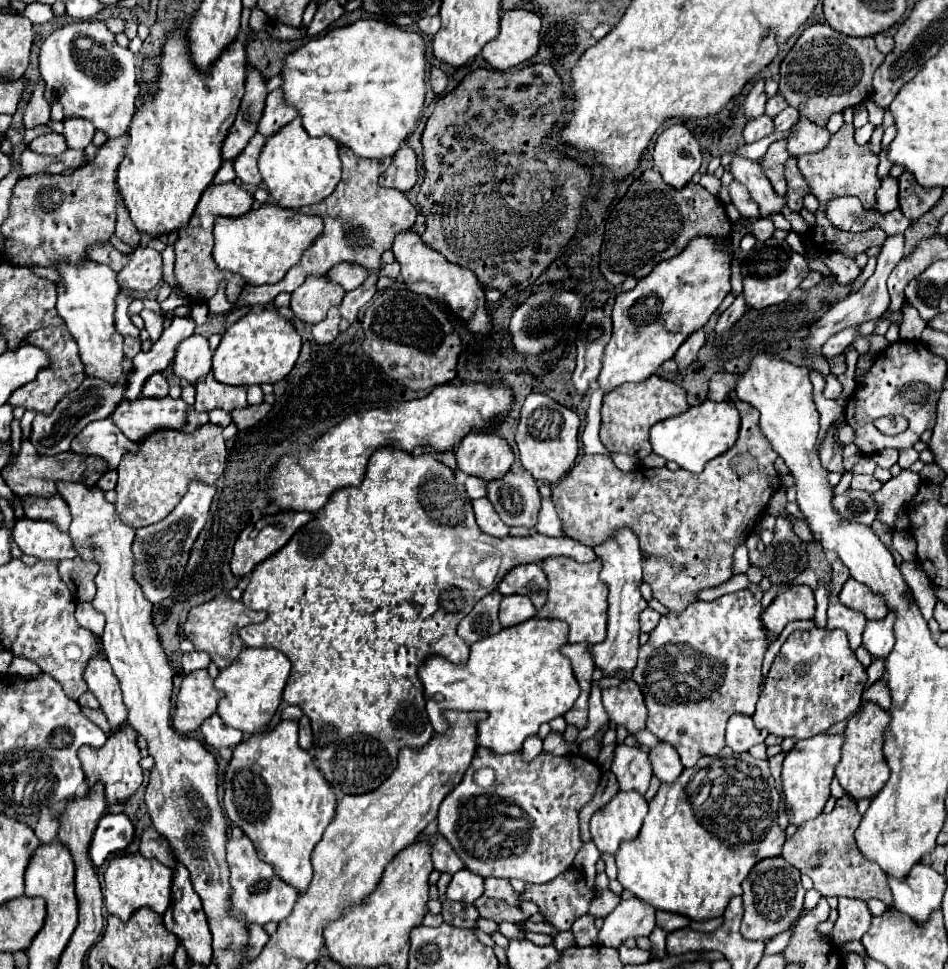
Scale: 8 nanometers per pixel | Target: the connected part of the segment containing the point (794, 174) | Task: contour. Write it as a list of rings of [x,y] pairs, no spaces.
[[[790,156],[788,164],[786,164],[786,182],[788,182],[788,192],[786,192],[788,208],[794,212],[800,212],[802,210],[802,198],[804,198],[804,194],[810,192],[810,188],[806,184],[804,176],[800,174],[794,156]]]

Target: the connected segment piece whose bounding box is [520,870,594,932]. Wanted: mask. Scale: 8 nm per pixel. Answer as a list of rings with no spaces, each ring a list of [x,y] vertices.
[[[566,870],[546,884],[530,884],[526,892],[520,894],[522,902],[536,902],[546,922],[558,932],[570,930],[574,920],[588,912],[592,898],[594,892],[588,890],[584,876],[576,870]]]

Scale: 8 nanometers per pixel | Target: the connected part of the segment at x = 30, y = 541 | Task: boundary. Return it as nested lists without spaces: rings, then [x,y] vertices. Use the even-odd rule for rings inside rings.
[[[18,520],[14,526],[14,540],[24,554],[36,556],[38,560],[60,562],[78,556],[70,536],[46,520]]]

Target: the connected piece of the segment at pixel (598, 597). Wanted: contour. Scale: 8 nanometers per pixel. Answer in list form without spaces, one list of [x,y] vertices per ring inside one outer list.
[[[548,558],[542,562],[542,570],[548,576],[550,590],[548,602],[536,614],[538,618],[560,618],[568,622],[570,644],[596,644],[606,638],[608,620],[608,586],[600,580],[600,560],[580,564],[572,558]]]

